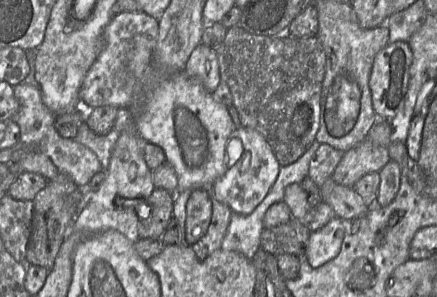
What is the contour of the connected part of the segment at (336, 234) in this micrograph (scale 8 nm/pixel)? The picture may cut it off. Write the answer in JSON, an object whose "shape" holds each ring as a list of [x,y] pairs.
{"shape":[[[334,216],[324,227],[310,233],[305,256],[312,268],[318,268],[335,258],[345,237],[343,220]]]}

